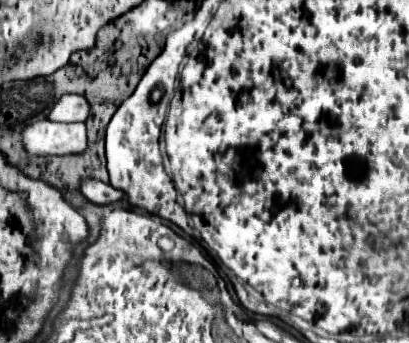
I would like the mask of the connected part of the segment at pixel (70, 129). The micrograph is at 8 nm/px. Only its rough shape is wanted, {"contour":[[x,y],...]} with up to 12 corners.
{"contour":[[39,119],[21,131],[27,155],[87,147],[85,123]]}

